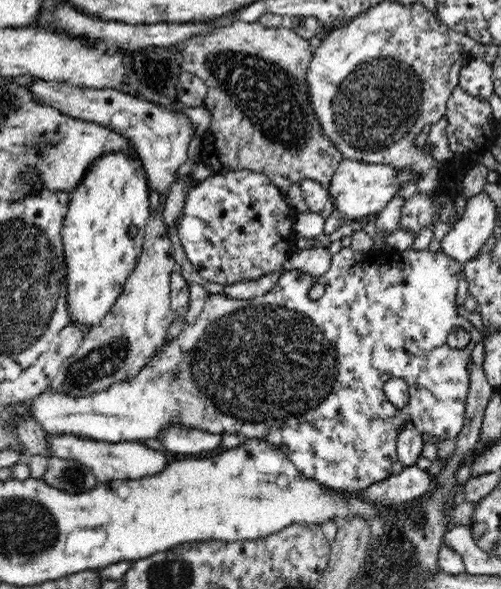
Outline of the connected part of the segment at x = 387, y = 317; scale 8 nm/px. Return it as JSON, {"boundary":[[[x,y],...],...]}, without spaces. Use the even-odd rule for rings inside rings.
{"boundary":[[[352,246],[343,247],[339,252],[332,255],[332,263],[329,270],[321,276],[315,276],[305,271],[290,270],[281,274],[281,278],[277,280],[277,284],[264,294],[252,299],[231,299],[225,295],[209,294],[204,302],[204,309],[196,316],[196,321],[186,323],[179,333],[179,336],[167,344],[167,346],[159,347],[151,362],[147,364],[135,378],[124,380],[119,383],[113,383],[111,387],[105,390],[94,392],[91,396],[68,396],[68,394],[53,391],[51,386],[29,401],[31,407],[30,417],[36,420],[36,423],[44,428],[47,434],[72,434],[79,438],[90,438],[91,440],[99,440],[103,442],[137,442],[142,440],[157,439],[161,434],[161,430],[180,424],[183,428],[189,430],[202,430],[211,434],[241,434],[247,438],[257,438],[266,440],[274,444],[281,452],[284,452],[288,459],[303,474],[306,478],[315,480],[319,485],[323,485],[328,489],[336,491],[347,491],[355,493],[366,489],[371,484],[379,483],[390,478],[391,468],[398,461],[396,456],[396,442],[399,428],[409,424],[416,426],[416,429],[421,434],[429,434],[436,436],[441,440],[449,440],[455,438],[461,428],[463,428],[466,412],[466,401],[469,394],[470,381],[470,365],[472,364],[472,352],[484,340],[479,329],[469,322],[466,316],[457,315],[457,282],[461,276],[462,263],[451,255],[447,255],[443,249],[405,249],[388,250],[379,249],[373,251],[370,249],[367,252],[357,251]],[[314,283],[321,283],[325,287],[325,292],[318,300],[312,300],[308,297],[309,289]],[[463,327],[471,335],[471,341],[463,350],[454,350],[447,344],[447,337],[451,334],[451,330]],[[393,379],[404,379],[408,384],[408,392],[410,394],[409,401],[403,408],[395,408],[385,396],[383,385],[385,382]]]}

